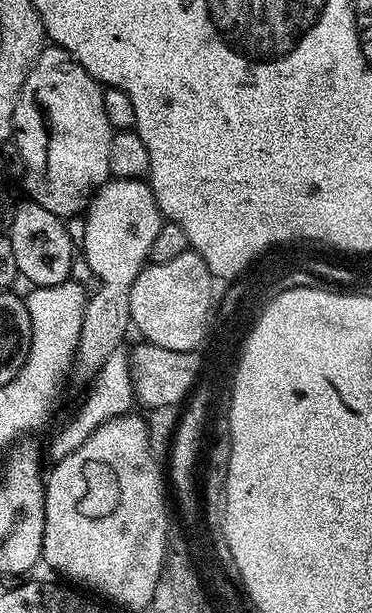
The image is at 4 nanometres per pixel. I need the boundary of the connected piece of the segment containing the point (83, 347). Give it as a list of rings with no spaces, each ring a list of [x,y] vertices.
[[[111,178],[94,192],[85,212],[84,240],[80,244],[80,255],[87,265],[91,267],[93,278],[102,279],[98,288],[86,300],[86,311],[83,313],[83,327],[80,329],[78,348],[75,349],[73,370],[82,375],[92,375],[106,363],[110,355],[119,350],[126,330],[130,331],[132,324],[129,313],[129,290],[133,282],[145,267],[150,258],[150,246],[156,233],[160,233],[164,216],[158,207],[158,200],[149,182],[140,179]]]

